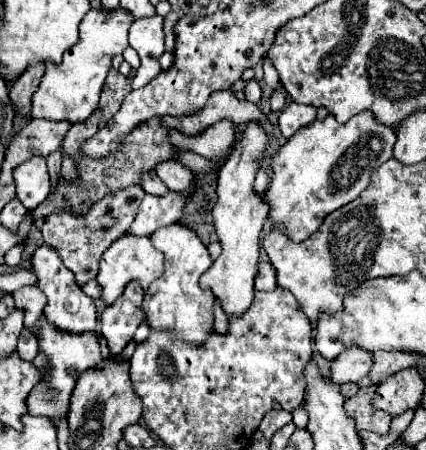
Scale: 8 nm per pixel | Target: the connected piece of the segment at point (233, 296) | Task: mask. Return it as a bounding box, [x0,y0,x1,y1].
[200,123,268,317]

